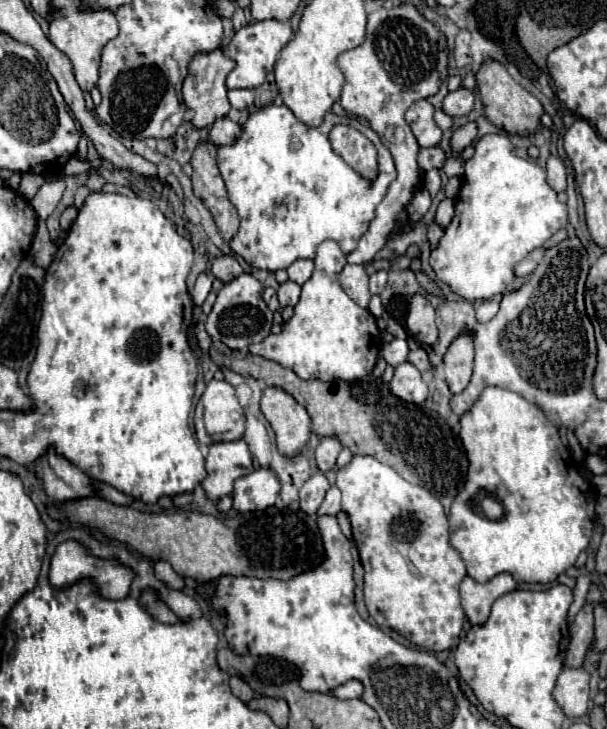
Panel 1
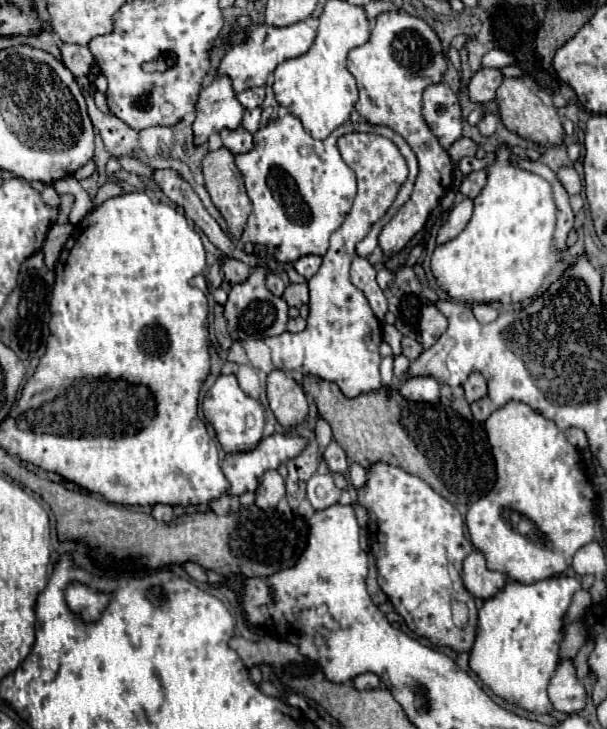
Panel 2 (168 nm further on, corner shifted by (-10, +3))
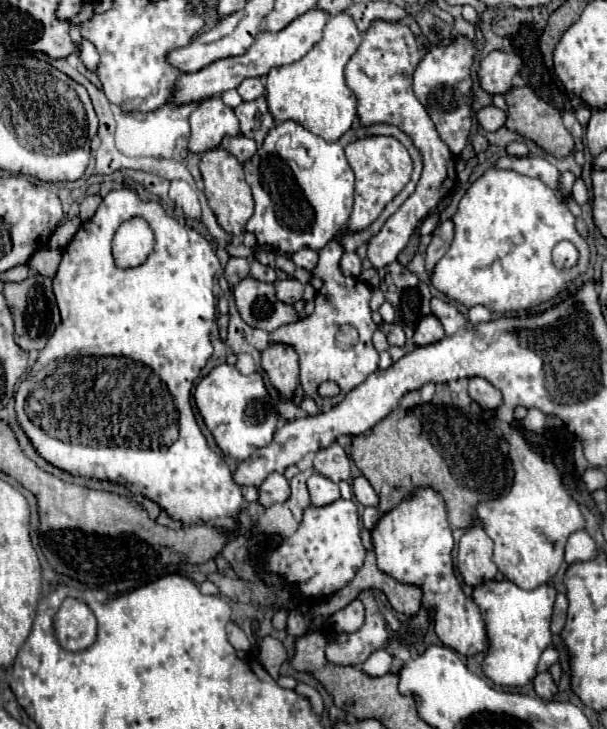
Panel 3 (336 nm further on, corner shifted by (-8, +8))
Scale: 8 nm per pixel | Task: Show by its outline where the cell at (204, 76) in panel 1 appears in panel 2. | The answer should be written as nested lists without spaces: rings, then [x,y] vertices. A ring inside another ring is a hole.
[[[227,76],[215,78],[209,86],[199,92],[197,100],[197,118],[193,122],[193,142],[205,144],[213,132],[221,132],[223,128],[237,130],[241,126],[245,108],[237,102],[235,92],[231,88],[231,80]]]

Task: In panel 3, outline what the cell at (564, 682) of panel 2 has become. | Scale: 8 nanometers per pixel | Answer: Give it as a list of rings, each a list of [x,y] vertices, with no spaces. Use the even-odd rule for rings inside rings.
[[[549,671],[539,673],[539,675],[533,679],[533,685],[535,685],[535,693],[537,693],[539,697],[547,699],[547,701],[555,699],[555,695],[557,695],[557,691],[559,691],[559,689],[557,689],[557,683],[553,681],[553,677],[551,677]]]

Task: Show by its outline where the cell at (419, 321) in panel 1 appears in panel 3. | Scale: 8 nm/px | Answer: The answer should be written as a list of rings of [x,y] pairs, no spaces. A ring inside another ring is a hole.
[[[425,315],[415,329],[413,341],[415,341],[415,345],[429,345],[429,343],[435,343],[435,341],[443,339],[443,335],[445,333],[443,333],[443,327],[441,327],[439,319],[435,315]]]

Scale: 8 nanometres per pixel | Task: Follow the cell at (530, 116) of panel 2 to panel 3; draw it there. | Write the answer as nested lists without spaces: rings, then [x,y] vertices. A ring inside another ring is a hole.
[[[513,87],[505,95],[505,103],[507,103],[507,121],[505,121],[507,129],[517,131],[519,135],[535,141],[539,147],[543,147],[545,151],[549,151],[555,157],[565,157],[565,155],[569,155],[573,151],[573,137],[565,129],[559,111],[551,103],[539,99],[533,93],[533,89],[529,89],[529,87]]]

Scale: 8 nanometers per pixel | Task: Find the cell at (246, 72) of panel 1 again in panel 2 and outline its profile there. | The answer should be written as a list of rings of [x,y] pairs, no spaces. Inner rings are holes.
[[[295,22],[295,24],[283,26],[283,28],[273,28],[273,26],[261,24],[261,26],[253,28],[243,42],[239,42],[227,50],[227,54],[223,56],[223,60],[217,68],[217,76],[229,76],[235,94],[239,94],[247,88],[265,86],[267,78],[273,74],[273,70],[279,66],[279,62],[297,58],[311,48],[315,34],[317,34],[317,30],[311,28],[307,22]]]

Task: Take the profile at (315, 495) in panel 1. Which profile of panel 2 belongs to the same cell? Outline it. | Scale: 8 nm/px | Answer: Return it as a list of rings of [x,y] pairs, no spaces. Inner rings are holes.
[[[317,472],[307,482],[307,498],[315,510],[323,510],[337,504],[339,496],[341,496],[341,490],[335,486],[333,476],[329,472],[323,472],[323,474]]]

